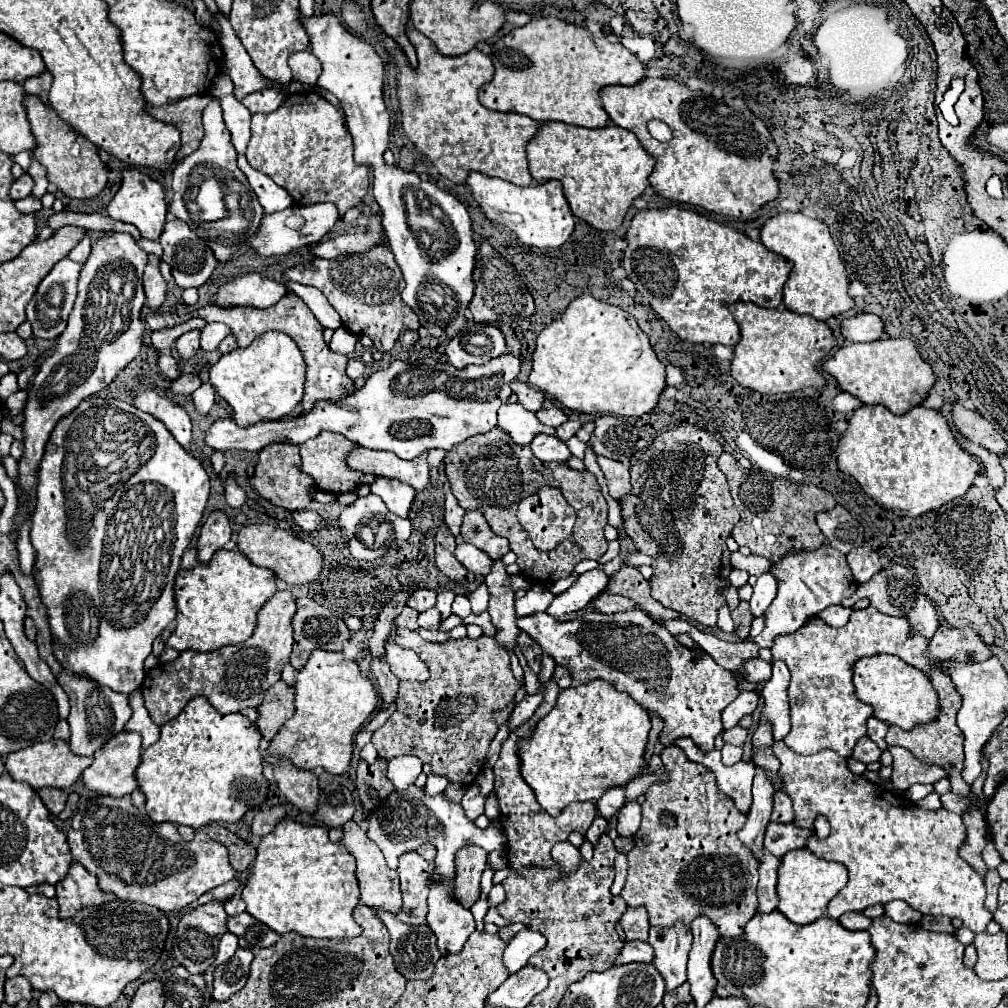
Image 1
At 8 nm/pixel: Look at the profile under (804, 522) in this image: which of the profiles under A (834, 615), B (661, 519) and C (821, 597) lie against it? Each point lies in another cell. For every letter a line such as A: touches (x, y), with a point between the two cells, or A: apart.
A: apart
B: touches (729, 491)
C: touches (799, 552)

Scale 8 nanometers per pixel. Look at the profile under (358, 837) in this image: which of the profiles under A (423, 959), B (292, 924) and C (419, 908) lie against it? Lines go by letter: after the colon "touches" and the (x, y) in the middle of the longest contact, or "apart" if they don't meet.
A: touches (384, 909)
B: touches (355, 869)
C: touches (400, 889)

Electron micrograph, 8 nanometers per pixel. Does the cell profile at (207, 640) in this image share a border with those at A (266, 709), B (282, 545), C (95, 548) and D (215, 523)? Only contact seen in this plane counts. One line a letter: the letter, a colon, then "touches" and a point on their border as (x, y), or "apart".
A: apart
B: touches (258, 565)
C: touches (174, 596)
D: touches (211, 556)

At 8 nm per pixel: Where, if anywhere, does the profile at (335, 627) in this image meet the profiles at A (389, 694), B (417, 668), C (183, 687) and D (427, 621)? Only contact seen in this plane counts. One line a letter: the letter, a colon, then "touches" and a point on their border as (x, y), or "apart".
A: apart
B: apart
C: touches (292, 630)
D: apart

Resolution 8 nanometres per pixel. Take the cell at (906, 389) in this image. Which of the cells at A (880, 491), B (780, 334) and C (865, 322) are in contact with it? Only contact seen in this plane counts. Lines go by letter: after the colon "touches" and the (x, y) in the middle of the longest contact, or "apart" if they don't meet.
A: touches (889, 409)
B: touches (820, 364)
C: touches (864, 342)

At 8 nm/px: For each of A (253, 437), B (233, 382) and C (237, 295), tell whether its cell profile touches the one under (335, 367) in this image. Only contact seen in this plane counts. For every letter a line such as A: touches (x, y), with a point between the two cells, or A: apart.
A: touches (328, 401)
B: touches (299, 351)
C: touches (250, 306)

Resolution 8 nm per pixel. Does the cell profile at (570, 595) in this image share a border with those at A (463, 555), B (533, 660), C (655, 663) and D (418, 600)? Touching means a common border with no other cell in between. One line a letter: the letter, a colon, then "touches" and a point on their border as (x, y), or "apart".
A: apart
B: apart
C: touches (550, 615)
D: apart

